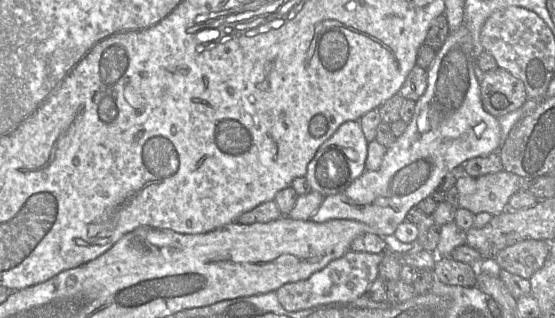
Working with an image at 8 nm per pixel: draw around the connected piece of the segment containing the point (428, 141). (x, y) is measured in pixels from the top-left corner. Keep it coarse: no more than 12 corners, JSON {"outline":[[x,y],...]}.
{"outline":[[449,33],[405,132],[310,220],[392,235],[500,148],[472,36]]}

